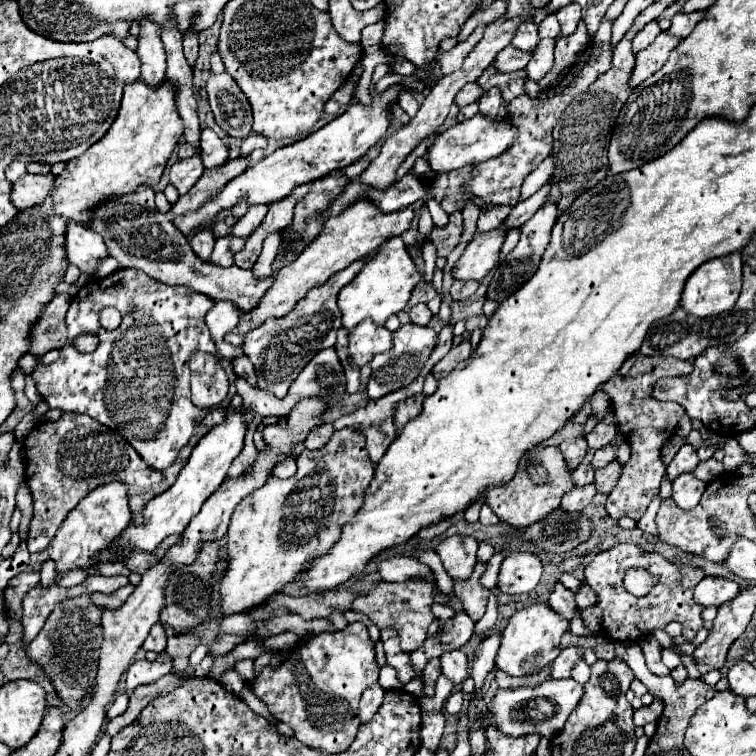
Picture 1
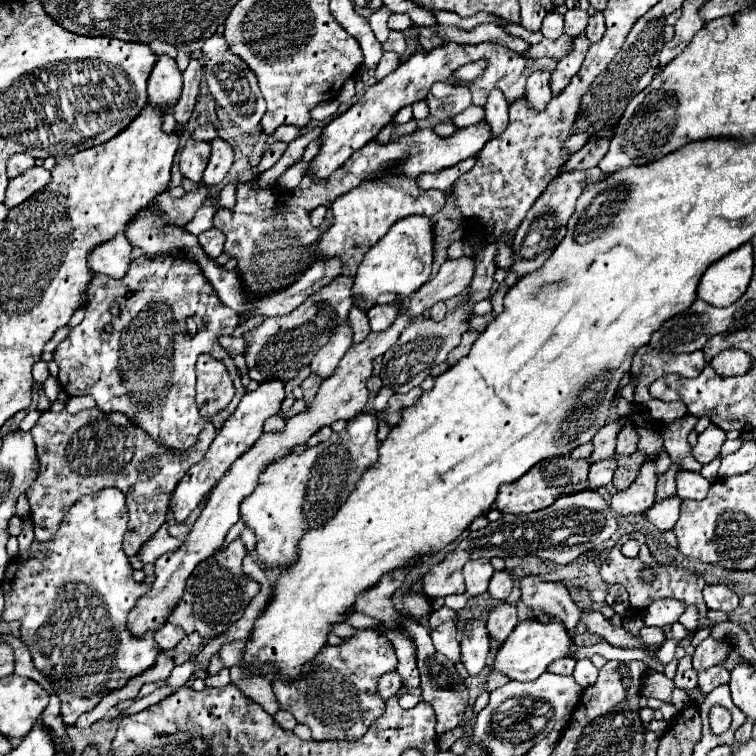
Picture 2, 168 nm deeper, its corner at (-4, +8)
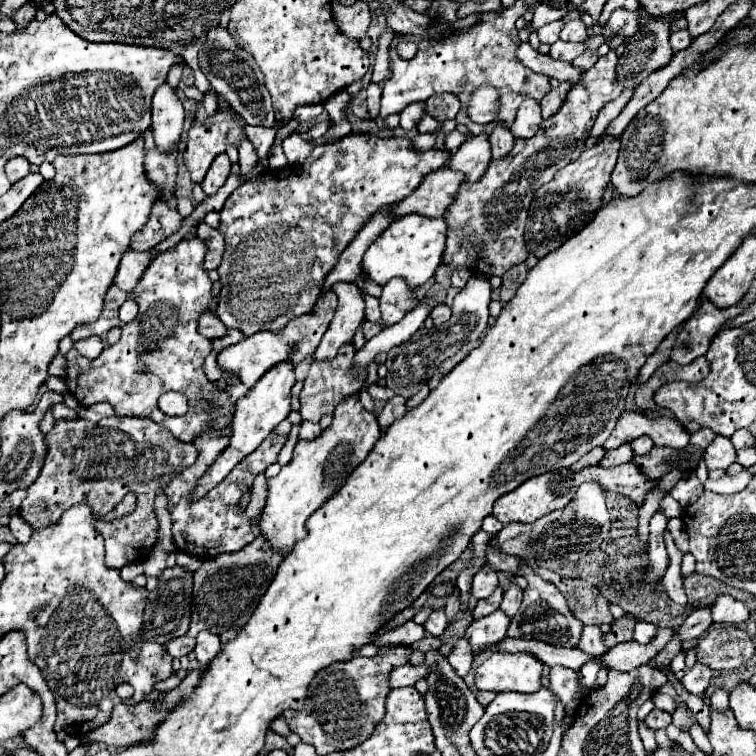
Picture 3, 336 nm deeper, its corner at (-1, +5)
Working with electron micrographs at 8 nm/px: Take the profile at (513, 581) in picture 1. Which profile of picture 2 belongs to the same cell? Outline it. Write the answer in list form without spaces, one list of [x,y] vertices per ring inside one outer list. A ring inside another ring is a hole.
[[[497,570],[489,582],[489,594],[497,600],[503,600],[511,594],[513,586],[515,586],[517,578],[515,578],[515,572],[513,570]]]

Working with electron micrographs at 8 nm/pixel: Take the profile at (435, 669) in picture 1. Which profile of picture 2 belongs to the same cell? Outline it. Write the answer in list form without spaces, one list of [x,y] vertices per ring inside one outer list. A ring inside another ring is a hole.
[[[453,622],[449,624],[441,624],[441,628],[435,628],[431,632],[433,644],[435,648],[447,656],[453,664],[459,662],[459,642],[457,642],[457,628],[453,626]]]

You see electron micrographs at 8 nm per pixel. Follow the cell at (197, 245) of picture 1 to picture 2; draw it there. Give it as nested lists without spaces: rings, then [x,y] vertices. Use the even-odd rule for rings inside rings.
[[[209,228],[205,232],[201,232],[199,236],[199,244],[203,246],[205,254],[209,258],[217,258],[221,252],[223,252],[223,242],[225,242],[225,234],[217,228]]]

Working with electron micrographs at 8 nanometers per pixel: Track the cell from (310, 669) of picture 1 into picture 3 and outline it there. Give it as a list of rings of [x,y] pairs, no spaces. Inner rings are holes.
[[[400,645],[390,651],[382,649],[372,659],[354,657],[348,663],[334,663],[322,669],[310,685],[310,697],[306,699],[304,709],[284,713],[292,733],[296,733],[302,743],[312,745],[318,755],[346,751],[366,741],[372,735],[376,723],[384,717],[384,699],[390,691],[390,671],[394,667],[406,665],[410,651],[410,647]]]

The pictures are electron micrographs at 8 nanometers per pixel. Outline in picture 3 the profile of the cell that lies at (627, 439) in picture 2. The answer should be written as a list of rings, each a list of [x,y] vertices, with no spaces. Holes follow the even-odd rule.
[[[640,437],[640,439],[632,441],[632,449],[634,449],[636,455],[646,455],[652,447],[654,447],[654,443],[652,443],[650,437]]]

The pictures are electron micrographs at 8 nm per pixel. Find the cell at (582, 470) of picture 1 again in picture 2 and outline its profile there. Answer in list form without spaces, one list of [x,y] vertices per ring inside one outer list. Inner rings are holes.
[[[621,418],[615,420],[615,422],[609,422],[605,424],[597,436],[593,436],[593,454],[589,456],[589,462],[599,462],[599,460],[605,460],[605,458],[611,458],[615,454],[615,438],[621,430]]]

